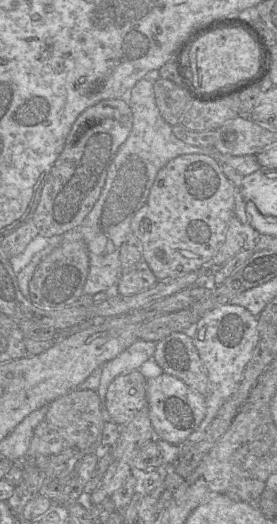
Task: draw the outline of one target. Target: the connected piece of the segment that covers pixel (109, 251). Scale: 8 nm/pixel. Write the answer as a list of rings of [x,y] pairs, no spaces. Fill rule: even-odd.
[[[142,78],[120,99],[127,102],[132,110],[131,132],[117,150],[109,166],[102,192],[83,221],[63,234],[50,237],[49,245],[36,253],[29,264],[16,275],[20,291],[28,300],[29,283],[39,263],[56,246],[69,240],[82,240],[87,247],[89,272],[83,289],[84,294],[93,296],[117,284],[121,275],[120,249],[126,236],[131,232],[132,218],[146,202],[159,170],[177,156],[191,153],[208,155],[220,163],[227,163],[243,176],[261,168],[256,155],[231,156],[220,153],[214,147],[197,147],[177,138],[172,131],[172,126],[160,113],[156,104],[153,81],[150,79]]]

